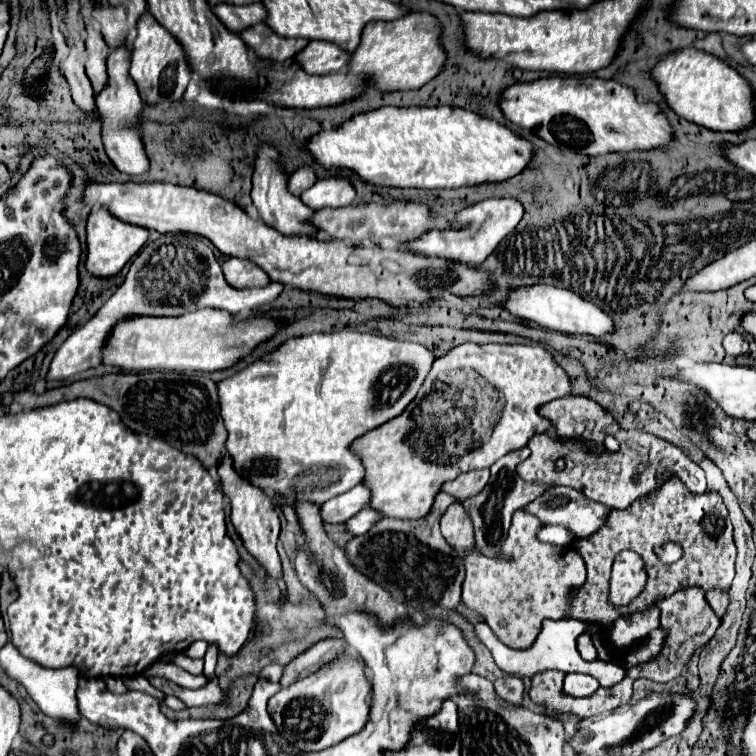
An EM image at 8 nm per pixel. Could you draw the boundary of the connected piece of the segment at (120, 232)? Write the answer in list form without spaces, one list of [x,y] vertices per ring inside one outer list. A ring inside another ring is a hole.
[[[97,208],[87,218],[87,270],[95,276],[115,276],[147,242],[149,230],[115,218],[109,210]]]

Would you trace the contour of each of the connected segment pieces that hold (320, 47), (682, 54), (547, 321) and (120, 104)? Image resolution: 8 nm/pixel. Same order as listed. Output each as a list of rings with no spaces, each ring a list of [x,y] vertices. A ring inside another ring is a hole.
[[[315,40],[309,42],[307,48],[295,56],[295,60],[303,66],[303,70],[307,70],[307,74],[331,74],[345,70],[349,66],[351,54],[341,50],[337,44]]]
[[[695,48],[665,54],[655,66],[653,78],[657,80],[667,104],[685,120],[717,132],[741,132],[755,124],[755,92],[749,80],[717,56]]]
[[[547,284],[513,290],[509,294],[505,308],[523,320],[529,320],[543,328],[565,332],[565,334],[585,334],[585,336],[601,338],[601,336],[613,334],[617,330],[613,318],[605,310],[595,308],[595,304],[583,300],[581,296],[575,296],[575,292],[571,292],[571,290],[561,290],[557,286],[547,286]]]
[[[121,44],[113,48],[107,56],[107,84],[105,88],[95,94],[97,110],[101,112],[103,120],[103,144],[105,150],[115,164],[115,168],[123,174],[143,174],[149,168],[149,160],[145,156],[143,144],[139,140],[139,122],[141,122],[141,108],[143,102],[135,88],[135,82],[129,76],[129,62],[131,62],[131,48]]]

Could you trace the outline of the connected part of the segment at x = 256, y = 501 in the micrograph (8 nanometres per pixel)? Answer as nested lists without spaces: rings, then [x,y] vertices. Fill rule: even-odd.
[[[223,454],[223,458],[219,460],[217,466],[221,484],[223,484],[223,492],[229,496],[231,500],[231,522],[235,526],[235,530],[239,532],[241,540],[245,542],[245,548],[265,566],[265,570],[273,576],[273,578],[281,578],[281,562],[275,550],[277,538],[279,538],[279,514],[275,510],[273,498],[269,498],[265,492],[261,492],[257,486],[253,486],[249,480],[245,480],[239,472],[235,472],[233,468],[233,458],[229,454]]]

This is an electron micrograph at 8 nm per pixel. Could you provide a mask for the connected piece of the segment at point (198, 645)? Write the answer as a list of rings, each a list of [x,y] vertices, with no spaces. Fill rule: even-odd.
[[[200,640],[191,644],[184,653],[190,658],[200,659],[204,657],[207,647],[207,642]]]

